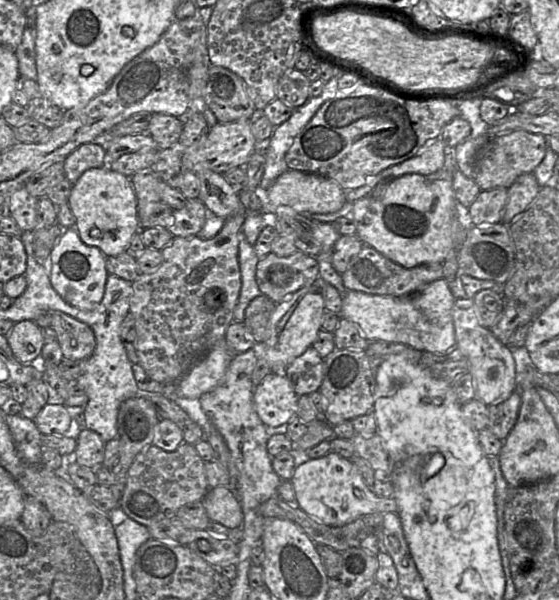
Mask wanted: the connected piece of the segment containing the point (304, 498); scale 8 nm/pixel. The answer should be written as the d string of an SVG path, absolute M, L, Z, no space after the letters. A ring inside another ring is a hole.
M333 451L319 458L300 457L298 459L290 479L295 492L295 504L317 522L338 527L375 513L398 514L396 500L393 497L377 496L373 489L366 485L352 460Z

